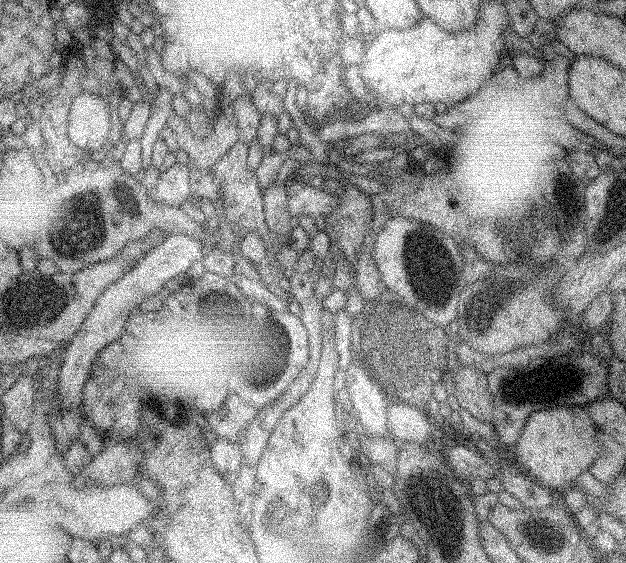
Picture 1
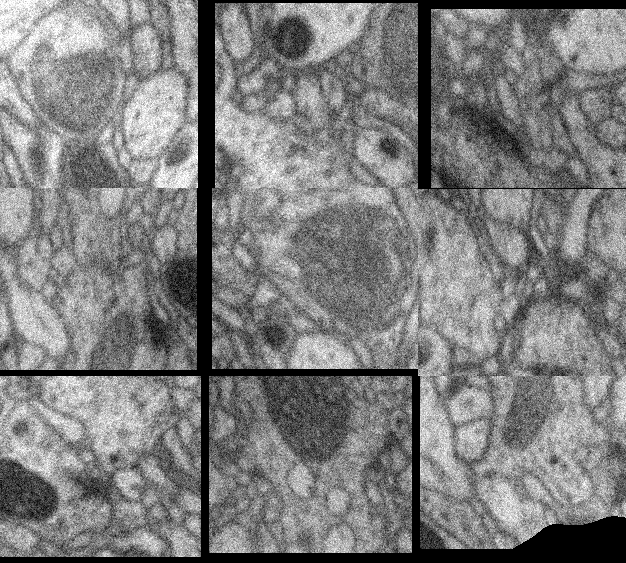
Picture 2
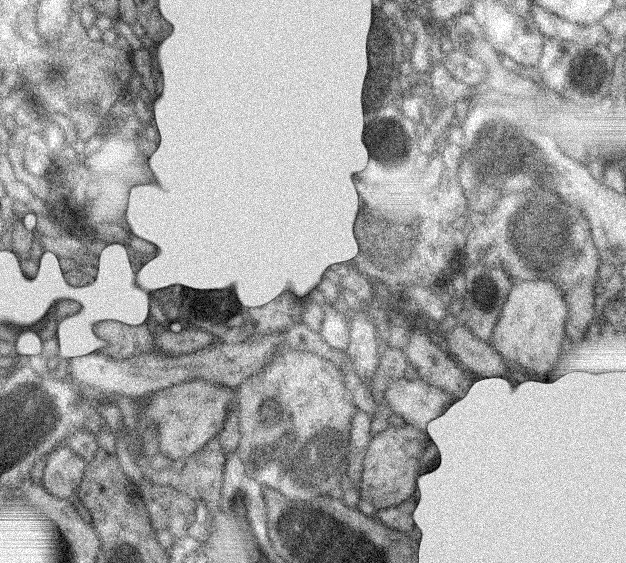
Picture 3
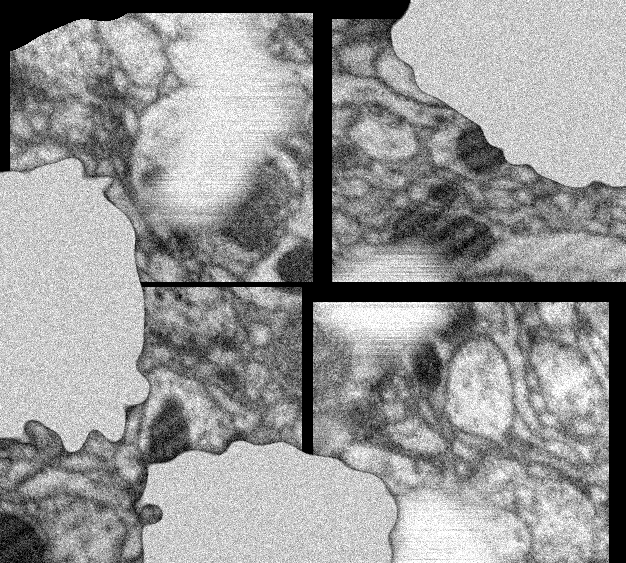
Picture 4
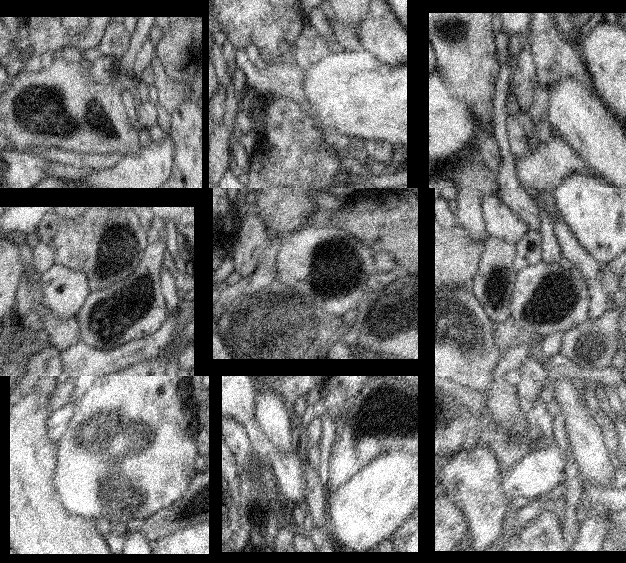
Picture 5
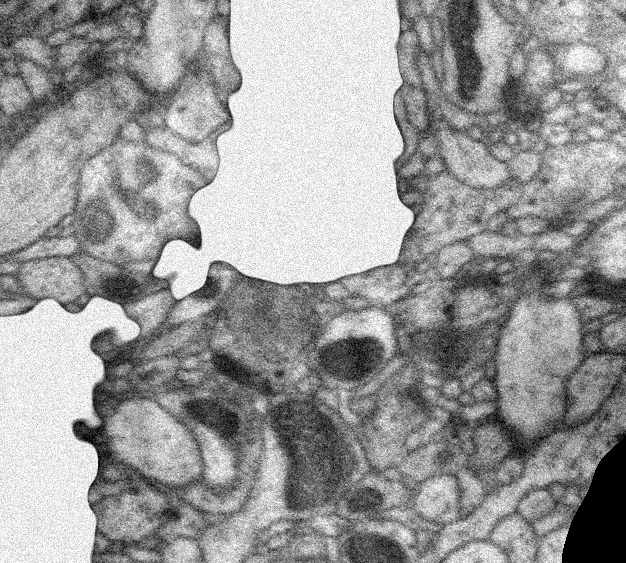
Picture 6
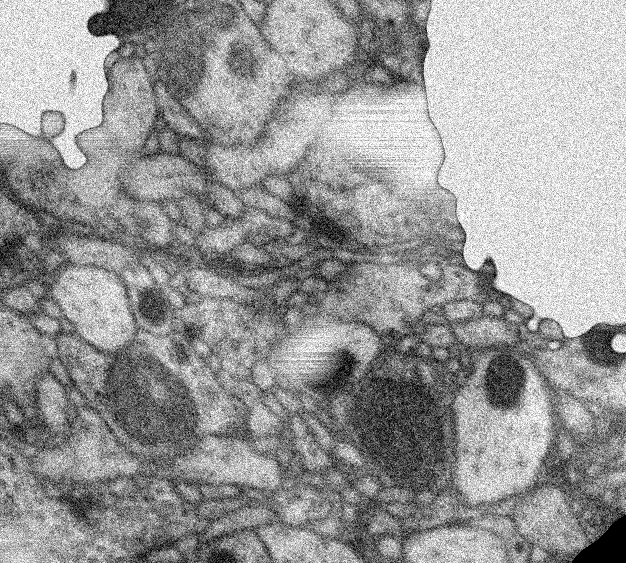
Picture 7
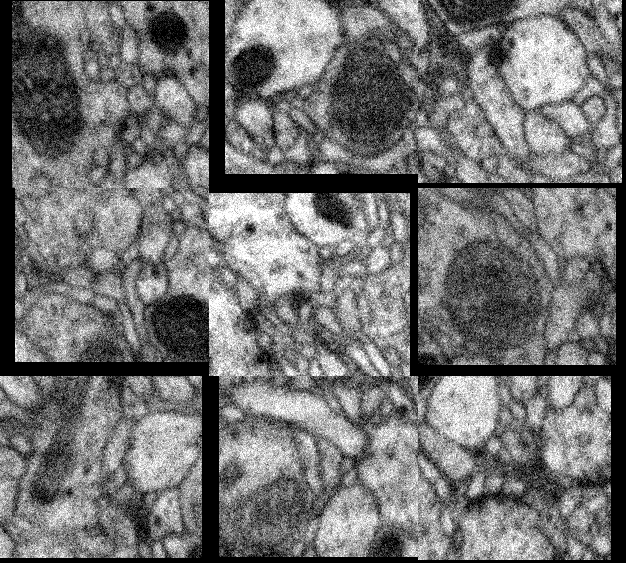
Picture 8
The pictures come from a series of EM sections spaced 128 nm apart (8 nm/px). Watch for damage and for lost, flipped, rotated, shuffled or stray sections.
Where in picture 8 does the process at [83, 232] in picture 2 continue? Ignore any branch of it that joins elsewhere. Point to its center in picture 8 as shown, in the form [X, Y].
[26, 27]

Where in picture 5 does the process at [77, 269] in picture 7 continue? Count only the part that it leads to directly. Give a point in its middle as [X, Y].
[373, 505]

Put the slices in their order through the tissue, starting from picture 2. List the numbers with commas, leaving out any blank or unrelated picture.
2, 8, 7, 3, 4, 6, 5, 1

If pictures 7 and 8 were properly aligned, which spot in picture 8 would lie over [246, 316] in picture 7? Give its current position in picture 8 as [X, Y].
[363, 311]

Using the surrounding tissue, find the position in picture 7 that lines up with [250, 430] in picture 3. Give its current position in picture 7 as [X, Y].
[245, 36]

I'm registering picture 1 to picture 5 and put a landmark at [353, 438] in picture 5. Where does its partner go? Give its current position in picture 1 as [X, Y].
[496, 411]

